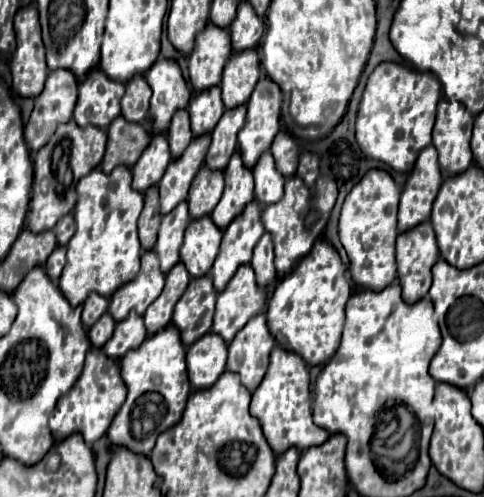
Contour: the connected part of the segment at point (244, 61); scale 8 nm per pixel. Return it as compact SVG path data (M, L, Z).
M254 48L234 52L222 72L222 100L226 108L236 108L248 102L252 88L260 78L260 58Z

